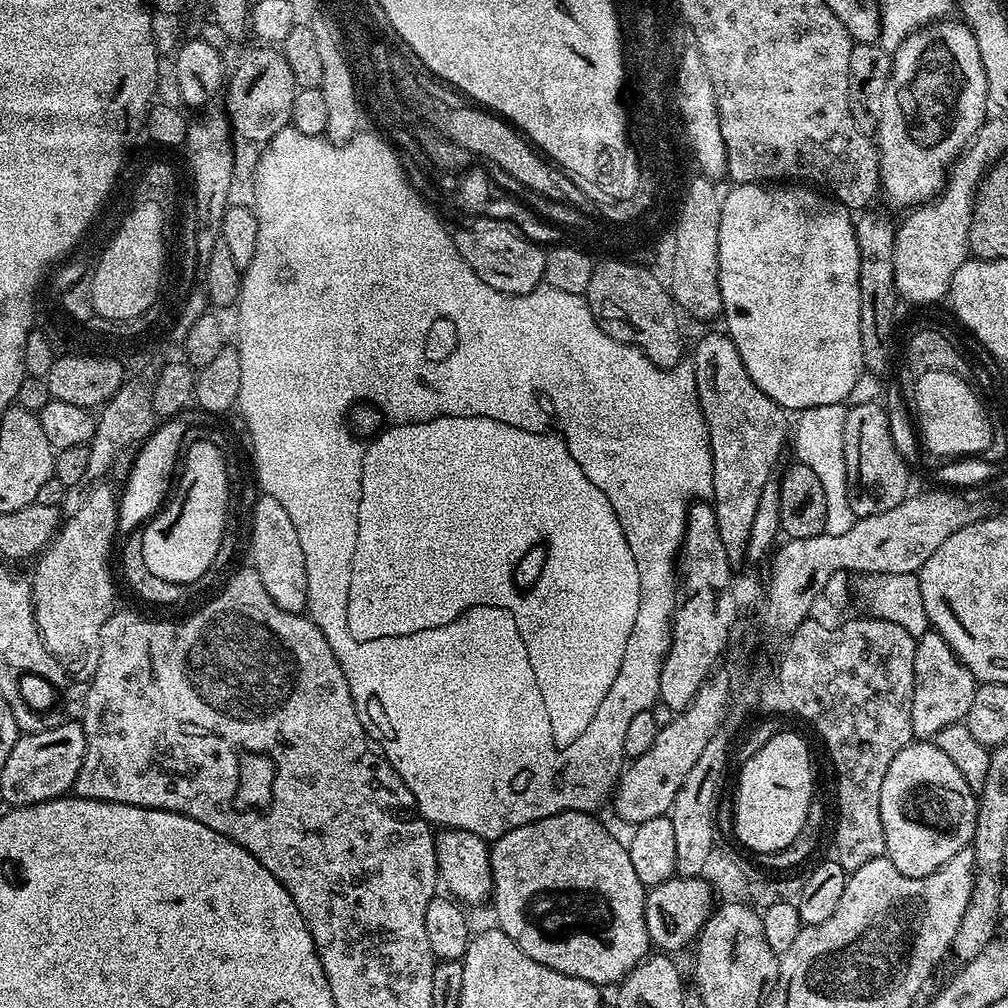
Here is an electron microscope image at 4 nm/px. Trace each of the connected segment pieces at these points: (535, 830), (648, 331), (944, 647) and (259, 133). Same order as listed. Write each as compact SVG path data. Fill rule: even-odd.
M563 812L518 826L491 841L490 904L496 907L495 923L534 962L542 962L542 966L550 966L558 974L582 978L597 986L616 986L650 952L644 921L646 886L634 874L625 841L611 836L596 818L587 812Z
M614 258L595 265L586 299L598 326L623 344L641 348L650 362L660 368L673 368L681 363L684 344L680 341L681 313L663 282L642 265Z
M934 630L922 634L914 650L914 694L910 722L917 741L931 741L946 726L959 724L967 717L970 702L974 702L978 682L956 657L954 650Z
M270 46L257 47L231 74L226 82L224 112L231 131L248 142L265 144L292 122L296 83L283 53Z

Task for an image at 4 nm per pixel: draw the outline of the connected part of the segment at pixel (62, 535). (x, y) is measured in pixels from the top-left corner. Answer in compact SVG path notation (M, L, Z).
M101 482L81 510L61 523L52 543L35 561L36 573L30 576L42 642L73 681L91 681L98 670L102 626L106 626L114 611L108 555L112 552L112 539L118 536L118 522L117 489L111 483Z

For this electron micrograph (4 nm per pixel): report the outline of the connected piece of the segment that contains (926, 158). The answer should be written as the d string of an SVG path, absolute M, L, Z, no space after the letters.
M952 19L925 24L904 37L899 48L895 49L892 72L878 96L880 116L878 112L874 143L880 149L879 187L882 196L903 210L927 204L940 195L946 183L946 169L971 144L990 112L986 70L982 70L978 42L967 23Z

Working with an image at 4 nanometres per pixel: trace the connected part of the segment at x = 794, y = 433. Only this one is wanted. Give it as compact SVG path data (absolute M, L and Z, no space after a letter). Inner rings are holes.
M844 404L830 406L814 406L803 409L800 416L795 417L794 427L790 432L790 448L796 451L795 459L801 464L810 466L822 482L822 490L826 494L826 526L825 532L830 534L846 534L858 517L848 501L848 483L846 482L846 454L842 446L842 434L846 430L846 414L848 408Z

